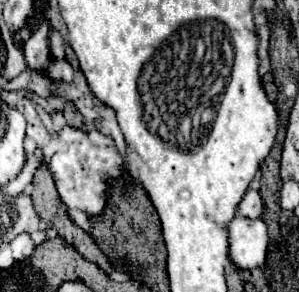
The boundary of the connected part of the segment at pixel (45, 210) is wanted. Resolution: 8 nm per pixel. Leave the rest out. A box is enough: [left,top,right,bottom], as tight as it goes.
[32,163,112,273]

